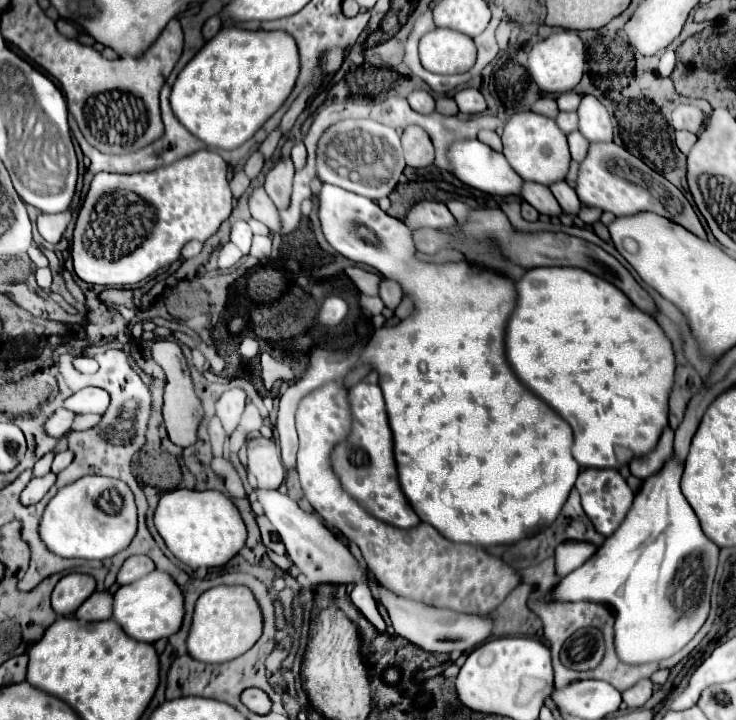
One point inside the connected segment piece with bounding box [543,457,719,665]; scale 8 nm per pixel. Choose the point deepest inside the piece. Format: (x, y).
(633, 570)

